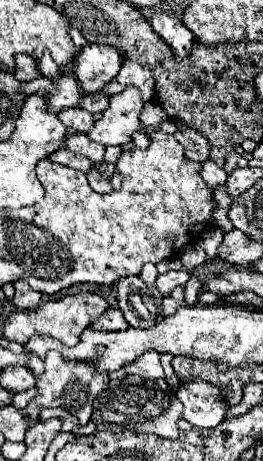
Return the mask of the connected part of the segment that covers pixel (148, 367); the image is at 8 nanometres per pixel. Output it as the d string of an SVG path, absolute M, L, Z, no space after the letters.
M153 350L143 354L143 358L127 364L123 370L127 374L137 374L137 376L143 376L147 380L163 378L163 368L161 368L161 362L159 362L159 354L155 354Z

